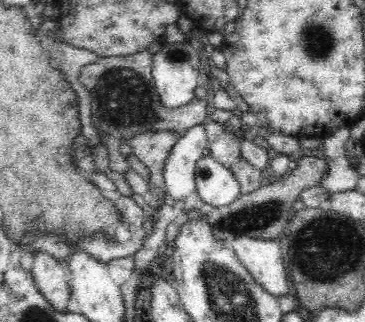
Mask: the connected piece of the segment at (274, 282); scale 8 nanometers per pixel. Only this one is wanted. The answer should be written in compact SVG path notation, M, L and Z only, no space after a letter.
M241 236L228 241L239 261L267 292L273 296L287 293L285 257L281 251L281 240L256 240Z

